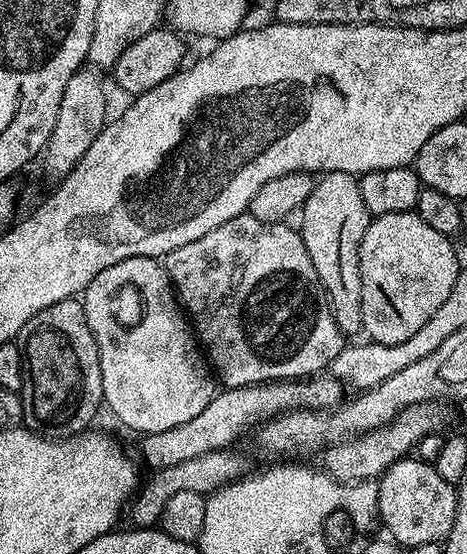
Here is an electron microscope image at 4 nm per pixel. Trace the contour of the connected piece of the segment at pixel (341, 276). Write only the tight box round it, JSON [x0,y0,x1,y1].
[298,171,370,337]

